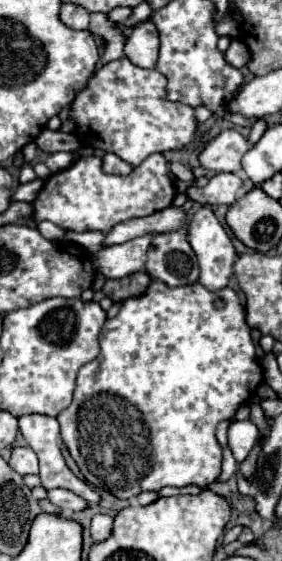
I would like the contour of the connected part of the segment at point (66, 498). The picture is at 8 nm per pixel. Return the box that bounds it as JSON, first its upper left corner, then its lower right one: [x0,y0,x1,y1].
[48,487,86,513]

